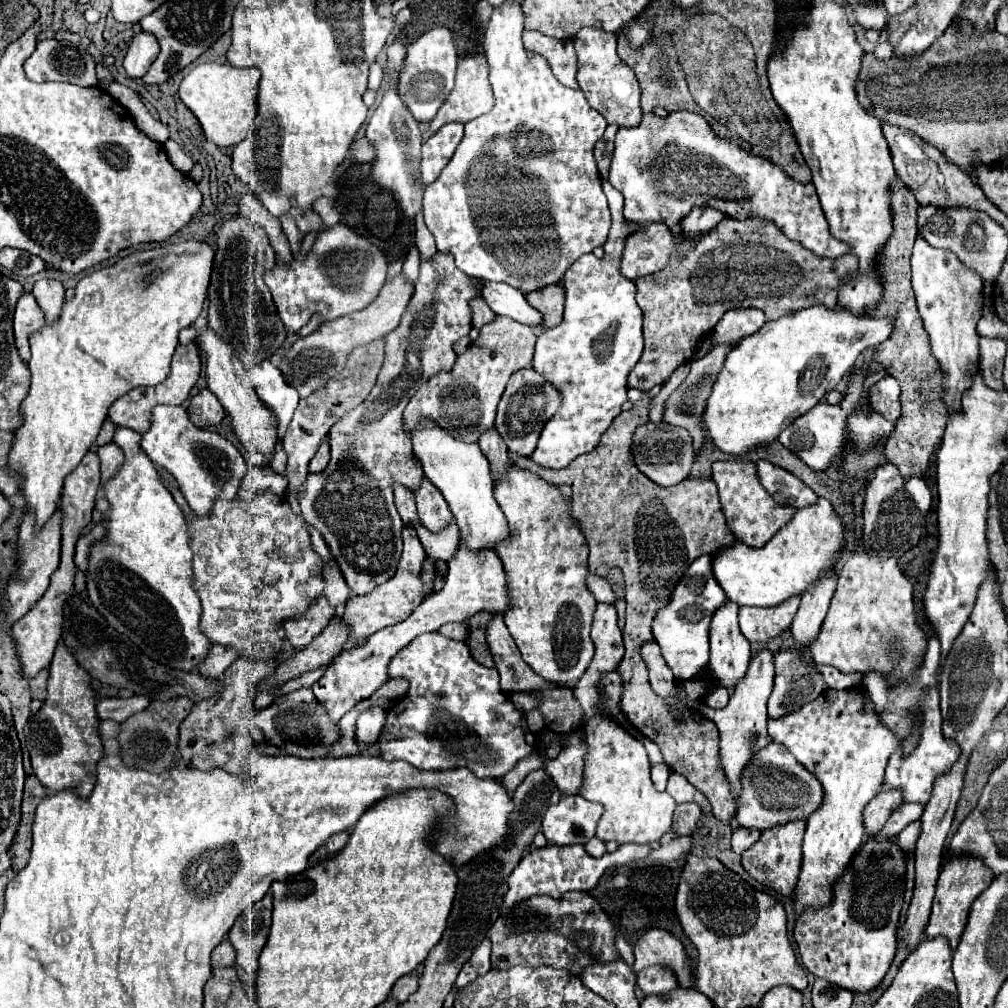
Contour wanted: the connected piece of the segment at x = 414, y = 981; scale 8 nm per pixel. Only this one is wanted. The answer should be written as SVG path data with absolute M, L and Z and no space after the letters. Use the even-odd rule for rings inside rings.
M412 973L412 975L404 975L404 977L400 977L400 981L396 981L396 985L392 987L390 999L398 1001L398 1003L404 1003L416 989L418 989L418 977L416 977L414 973Z

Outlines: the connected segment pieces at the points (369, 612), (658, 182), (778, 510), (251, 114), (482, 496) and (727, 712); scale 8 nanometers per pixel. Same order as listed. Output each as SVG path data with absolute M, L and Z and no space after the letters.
M406 525L402 529L402 557L398 563L398 571L392 579L388 579L384 585L378 585L374 591L366 593L366 595L354 595L346 601L342 619L344 623L350 627L350 641L358 639L358 637L368 637L372 633L376 633L378 629L384 629L386 625L396 625L400 621L404 621L414 607L418 607L422 603L424 597L420 597L420 561L424 559L426 551L416 535L416 529Z
M678 111L670 113L666 119L660 119L654 113L646 113L644 121L636 129L624 129L616 133L614 141L614 157L610 165L610 177L614 189L618 189L624 195L624 217L632 223L638 223L640 229L652 225L652 223L666 223L668 227L680 223L688 209L710 205L720 209L732 219L748 219L748 217L760 217L764 221L774 221L792 237L792 241L800 241L806 249L820 257L840 257L848 253L848 245L842 241L836 241L828 231L828 221L824 219L814 185L800 185L798 181L790 181L788 175L784 175L782 169L776 169L776 165L770 165L770 161L764 161L762 157L750 155L738 145L720 139L708 125L708 121L702 115Z
M716 461L712 465L712 479L718 485L722 509L730 529L748 547L762 547L764 543L768 543L768 539L772 539L774 533L780 527L784 527L792 519L792 513L796 511L776 505L776 501L760 485L758 471L756 465L752 465L752 461Z
M202 63L184 77L178 95L198 117L208 141L218 147L232 147L246 139L246 133L258 115L258 83L260 71L256 67L238 69L232 65Z
M424 421L424 425L418 425L416 433L410 433L410 437L414 453L422 463L424 475L440 489L458 523L464 547L468 547L472 553L480 553L486 549L494 551L500 541L508 539L510 531L508 521L494 499L490 465L478 443L464 443L460 439L452 439L452 435L444 433L444 429L428 425L428 421Z
M762 651L760 655L752 657L752 665L748 669L748 677L744 677L744 681L740 681L740 685L736 685L730 703L724 709L704 709L706 717L712 719L718 727L720 733L720 767L726 775L726 781L730 783L730 791L732 791L732 799L738 801L742 795L742 771L744 767L754 759L754 755L764 749L770 741L768 731L766 731L766 721L768 721L768 713L766 713L766 703L768 697L772 693L772 685L774 685L774 669L772 669L772 653L770 651Z

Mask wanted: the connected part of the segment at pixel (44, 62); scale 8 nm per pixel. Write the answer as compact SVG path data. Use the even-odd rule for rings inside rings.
M38 41L36 51L24 63L30 81L66 81L80 87L96 87L96 61L90 53L76 49L68 41Z

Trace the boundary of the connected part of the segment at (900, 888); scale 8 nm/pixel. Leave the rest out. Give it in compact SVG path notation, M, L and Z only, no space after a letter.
M868 837L860 853L854 857L850 869L846 869L840 883L834 887L834 899L828 907L822 909L806 909L802 917L798 917L794 927L794 939L798 943L802 965L816 977L822 977L842 989L854 991L854 993L868 993L874 987L878 987L888 973L892 959L896 955L896 929L898 929L898 913L902 909L902 897L904 897L904 883L906 883L906 857L894 843L894 839L888 841L876 841L874 837Z

